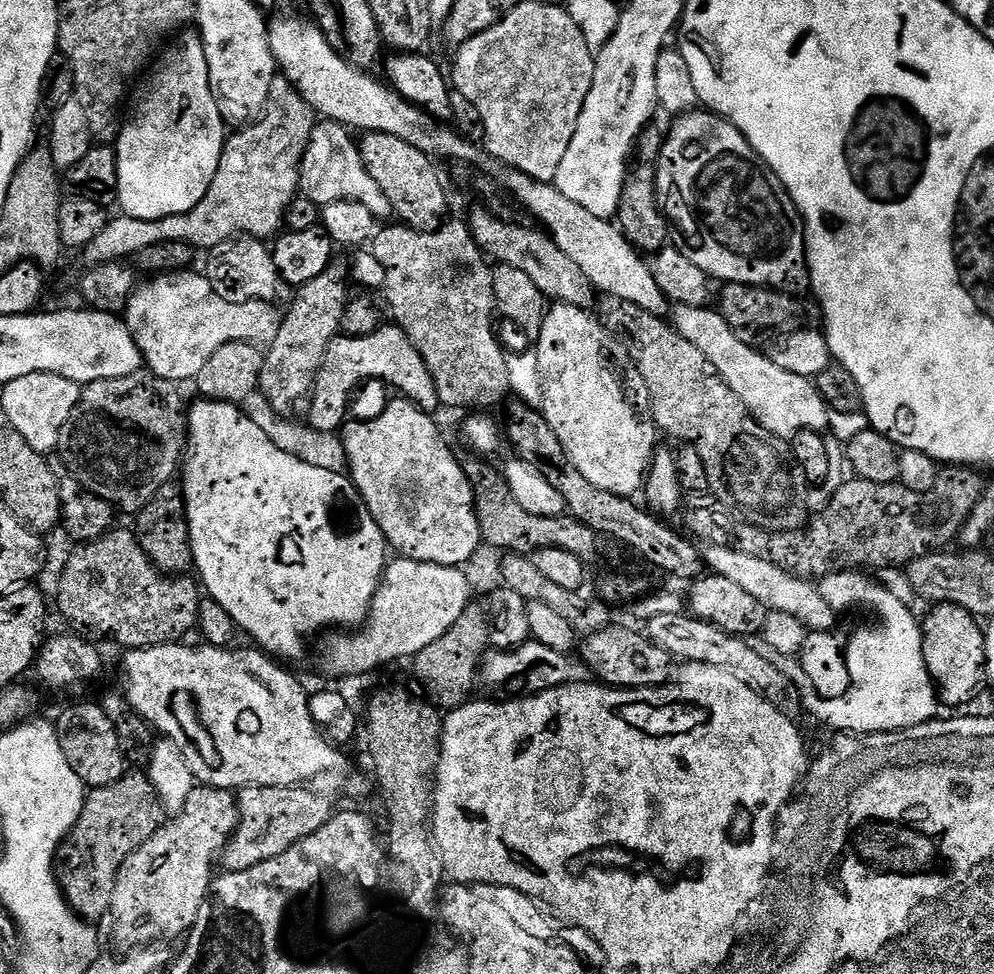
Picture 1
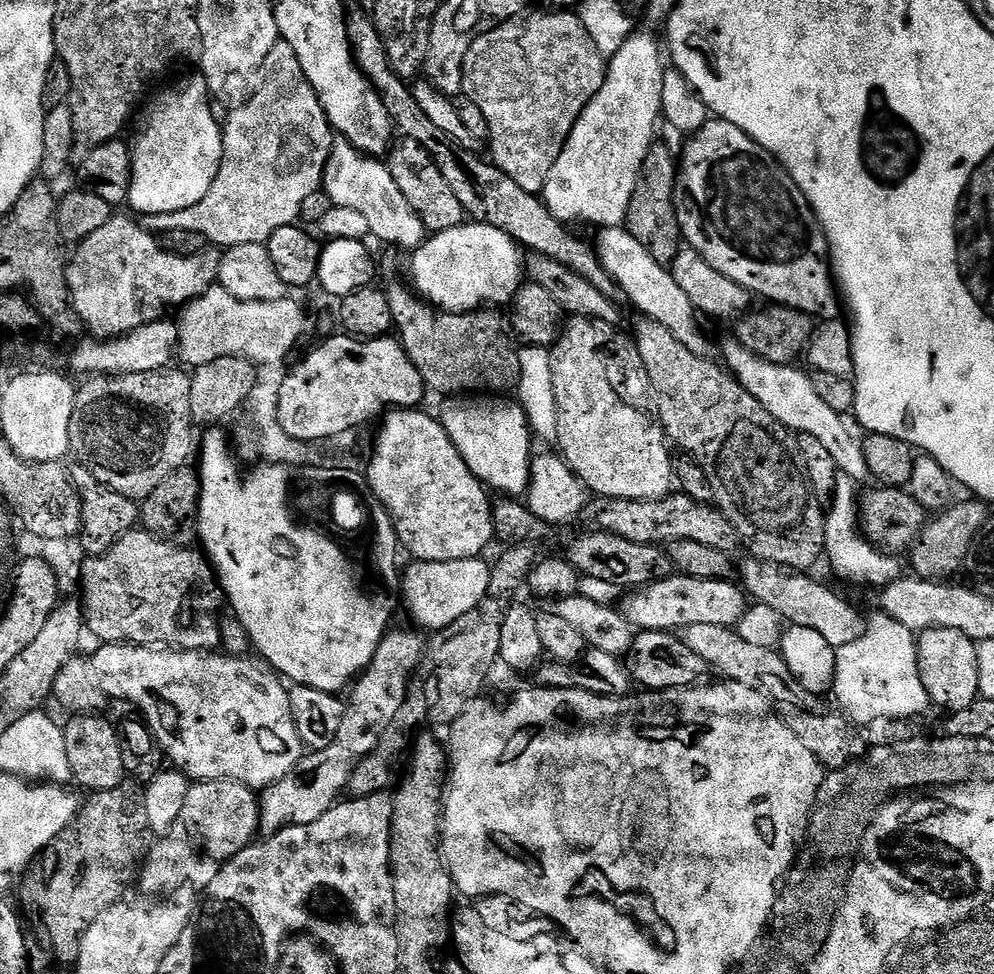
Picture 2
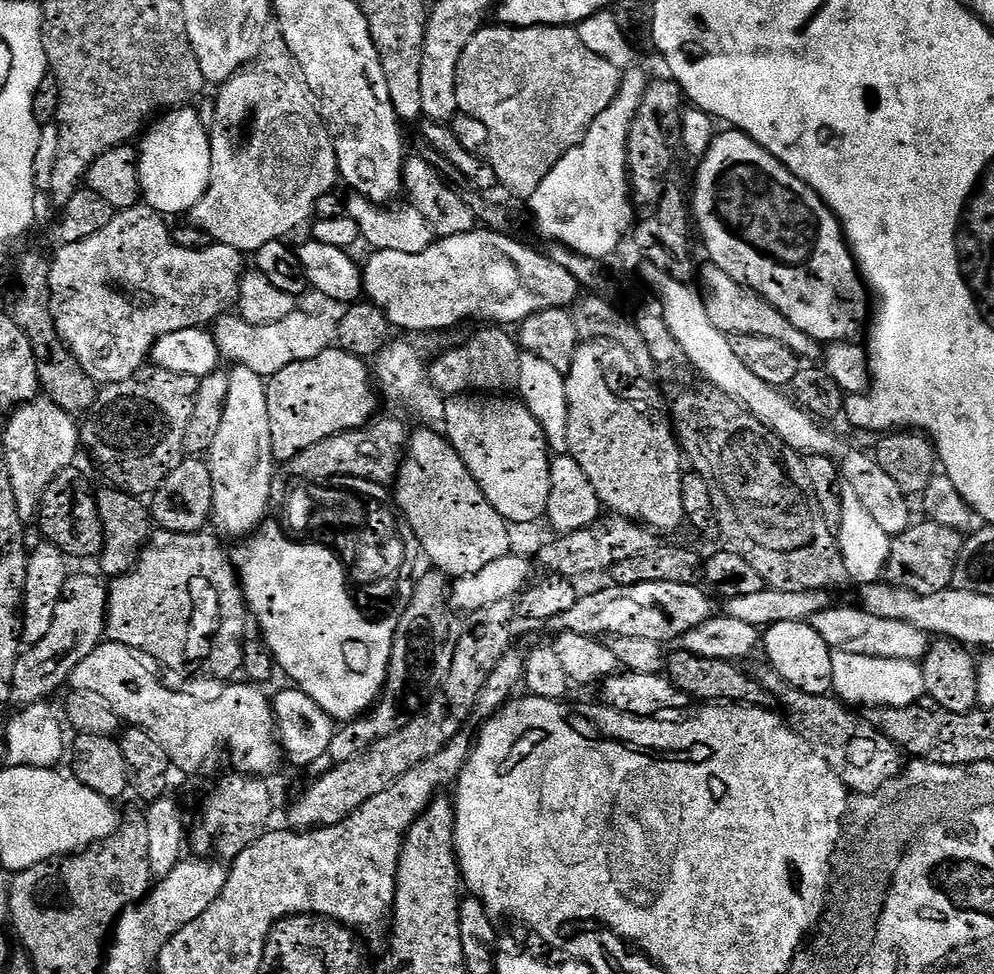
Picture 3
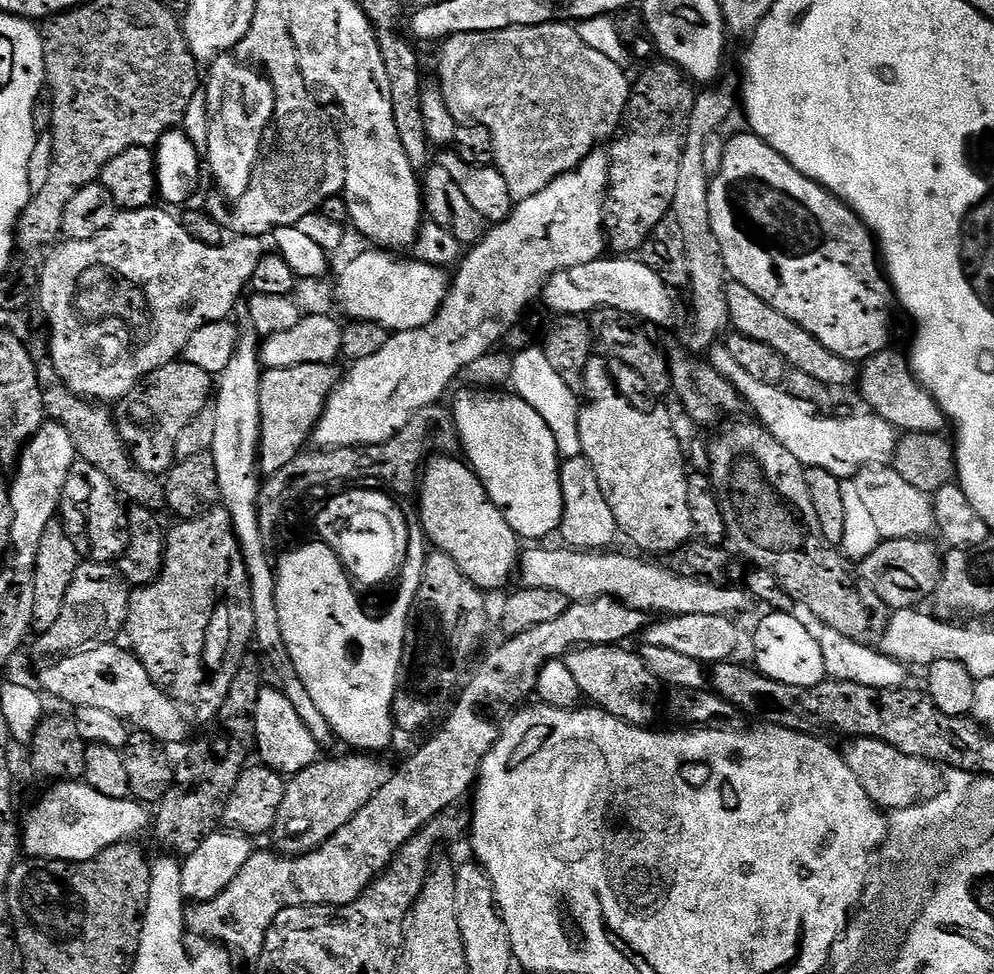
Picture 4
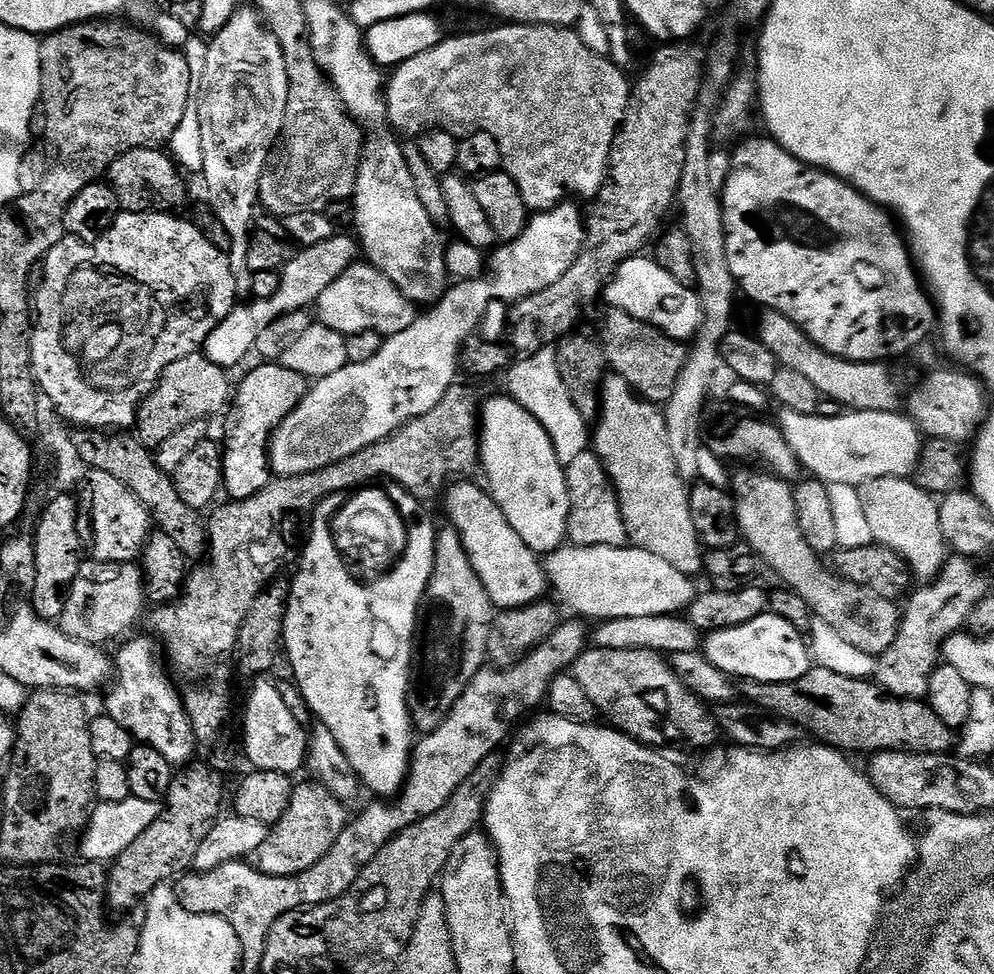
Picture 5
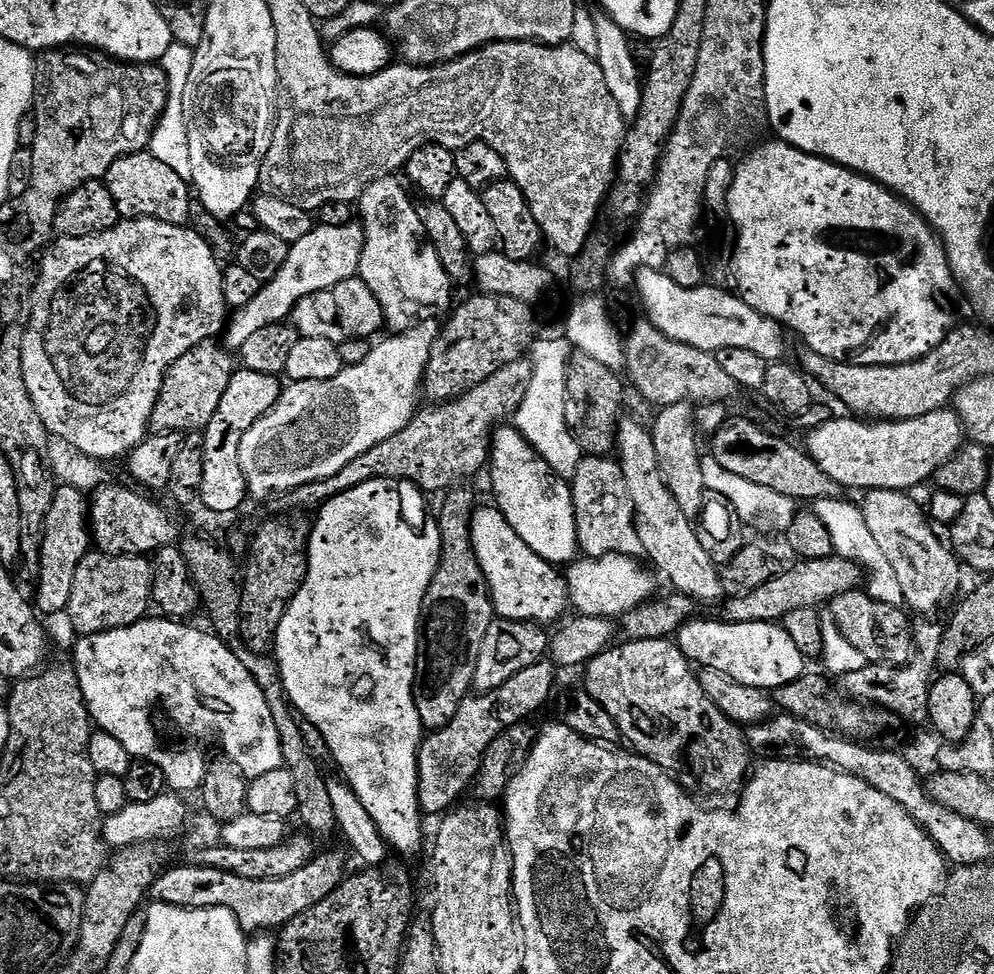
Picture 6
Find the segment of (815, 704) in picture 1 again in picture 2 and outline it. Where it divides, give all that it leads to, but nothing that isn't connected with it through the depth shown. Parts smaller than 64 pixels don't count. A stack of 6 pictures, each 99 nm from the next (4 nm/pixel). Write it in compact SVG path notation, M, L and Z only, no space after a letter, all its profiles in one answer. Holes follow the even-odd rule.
M841 474L836 479L836 491L832 494L830 507L824 516L822 535L824 538L824 556L830 567L836 571L840 580L848 584L865 584L868 588L883 590L889 584L901 579L900 560L897 557L880 551L879 547L860 530L858 519L858 488L857 481ZM882 611L873 612L865 621L862 638L836 649L833 668L837 707L856 726L912 718L924 713L931 705L918 673L915 633Z

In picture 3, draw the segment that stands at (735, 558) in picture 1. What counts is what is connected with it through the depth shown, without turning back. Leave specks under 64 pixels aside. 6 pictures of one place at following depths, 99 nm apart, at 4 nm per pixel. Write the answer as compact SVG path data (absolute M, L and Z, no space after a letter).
M833 606L814 614L810 623L814 630L818 630L818 634L822 634L822 638L833 652L845 651L846 654L869 655L870 658L906 659L920 662L927 654L930 643L929 633L923 632L918 626L910 626L910 622L898 622L890 618L877 618L866 611L863 606L856 606L856 608Z

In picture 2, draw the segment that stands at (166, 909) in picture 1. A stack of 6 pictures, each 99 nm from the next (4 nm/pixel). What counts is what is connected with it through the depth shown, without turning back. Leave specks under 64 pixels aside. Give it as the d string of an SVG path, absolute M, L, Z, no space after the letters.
M201 780L189 783L186 802L182 806L182 814L178 814L178 822L174 822L172 829L165 836L159 837L143 857L142 867L138 872L138 885L145 892L143 895L160 898L165 894L172 894L168 892L182 887L183 884L193 884L200 890L207 889L208 884L218 878L218 870L222 870L222 866L230 858L234 858L234 854L238 854L257 839L259 826L260 802L257 793L245 784L236 780Z

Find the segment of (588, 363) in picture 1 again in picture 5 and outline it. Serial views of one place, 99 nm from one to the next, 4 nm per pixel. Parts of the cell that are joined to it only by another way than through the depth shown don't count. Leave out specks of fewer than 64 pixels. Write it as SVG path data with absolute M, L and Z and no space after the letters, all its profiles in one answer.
M605 375L599 389L600 411L590 436L590 444L612 479L612 486L620 500L629 541L637 548L650 550L650 554L658 554L658 558L670 562L674 570L682 570L682 574L693 578L699 577L704 572L704 556L702 545L694 530L694 518L690 518L690 488L678 474L678 466L674 466L674 454L670 454L670 438L666 438L663 411L638 395L632 384L621 376Z

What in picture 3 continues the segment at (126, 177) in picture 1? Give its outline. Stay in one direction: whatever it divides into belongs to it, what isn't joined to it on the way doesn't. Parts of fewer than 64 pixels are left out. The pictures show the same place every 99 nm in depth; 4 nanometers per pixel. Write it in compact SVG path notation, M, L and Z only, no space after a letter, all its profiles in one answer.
M185 106L165 111L138 144L143 203L165 218L173 218L179 212L191 213L212 180L212 138L205 117L203 120L194 109Z

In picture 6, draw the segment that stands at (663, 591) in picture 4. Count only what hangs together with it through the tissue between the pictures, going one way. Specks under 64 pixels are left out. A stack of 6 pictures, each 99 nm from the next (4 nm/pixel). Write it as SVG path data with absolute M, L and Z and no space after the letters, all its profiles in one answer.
M598 556L580 558L567 569L566 579L571 595L580 603L579 611L586 616L623 618L639 604L657 595L656 576L640 565L639 559L630 556Z

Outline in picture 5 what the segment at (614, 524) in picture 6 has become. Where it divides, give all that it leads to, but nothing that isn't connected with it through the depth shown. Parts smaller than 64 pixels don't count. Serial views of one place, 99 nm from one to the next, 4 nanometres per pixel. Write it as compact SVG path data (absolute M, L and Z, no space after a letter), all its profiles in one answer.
M589 450L578 454L574 462L566 465L564 477L570 494L567 539L575 546L625 547L629 543L629 538L622 518L620 500L612 486L612 479L609 478L603 462L595 451Z

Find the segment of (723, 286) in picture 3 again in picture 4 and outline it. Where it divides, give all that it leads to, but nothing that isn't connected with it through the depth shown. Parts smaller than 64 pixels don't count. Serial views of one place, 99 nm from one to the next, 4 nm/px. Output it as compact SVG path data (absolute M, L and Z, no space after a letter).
M732 282L725 287L726 306L728 307L728 318L731 327L741 336L754 338L754 342L766 342L778 354L782 354L784 359L795 371L802 374L811 374L812 377L818 378L829 390L844 388L848 383L855 381L858 376L858 368L853 361L842 358L834 354L834 350L826 350L818 338L814 338L802 326L798 326L786 314L778 314L774 306L762 302L754 290L746 290L746 286Z

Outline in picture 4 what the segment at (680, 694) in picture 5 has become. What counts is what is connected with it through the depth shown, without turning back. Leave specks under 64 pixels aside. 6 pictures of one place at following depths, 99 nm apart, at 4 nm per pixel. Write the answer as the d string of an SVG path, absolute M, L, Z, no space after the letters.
M610 644L577 646L568 653L566 663L574 682L578 682L581 697L588 699L589 696L595 707L637 726L647 725L647 720L655 718L656 699L660 696L662 685L654 678L639 651L631 652L628 646Z

